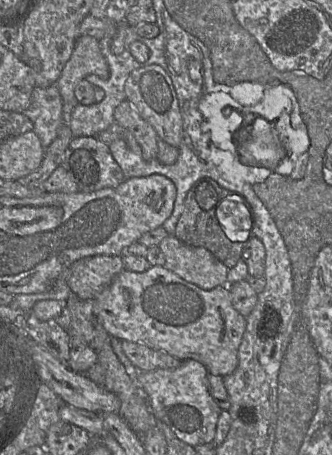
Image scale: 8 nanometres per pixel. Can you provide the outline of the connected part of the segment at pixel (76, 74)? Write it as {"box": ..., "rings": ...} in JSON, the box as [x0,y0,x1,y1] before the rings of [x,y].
{"box":[56,35,110,125],"rings":[[[82,35],[78,37],[72,55],[56,82],[63,102],[63,123],[69,125],[69,118],[78,104],[74,94],[76,84],[90,74],[107,80],[110,76],[109,66],[101,53],[99,40]]]}

